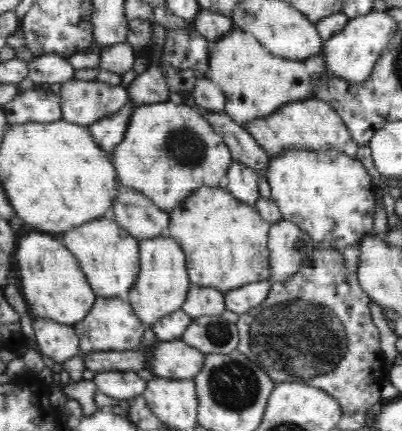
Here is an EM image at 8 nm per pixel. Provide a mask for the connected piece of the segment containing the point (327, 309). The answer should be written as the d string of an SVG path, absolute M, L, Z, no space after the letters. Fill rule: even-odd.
M314 249L302 268L284 282L272 283L268 297L261 305L239 315L236 322L239 344L237 350L255 362L274 384L300 381L320 389L334 398L342 415L366 412L381 398L386 382L385 356L381 349L379 330L370 316L368 293L362 290L354 270L344 264L342 252L336 249Z

